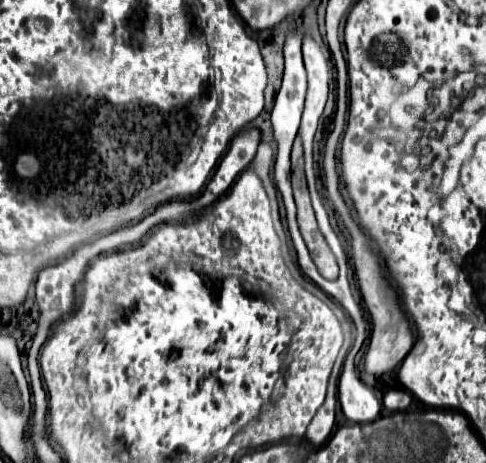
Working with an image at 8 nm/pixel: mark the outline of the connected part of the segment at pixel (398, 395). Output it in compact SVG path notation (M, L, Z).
M389 390L383 396L383 406L391 412L399 412L399 410L407 410L407 406L411 404L411 396L403 390Z

